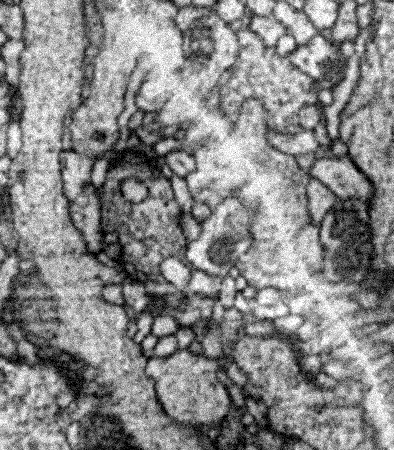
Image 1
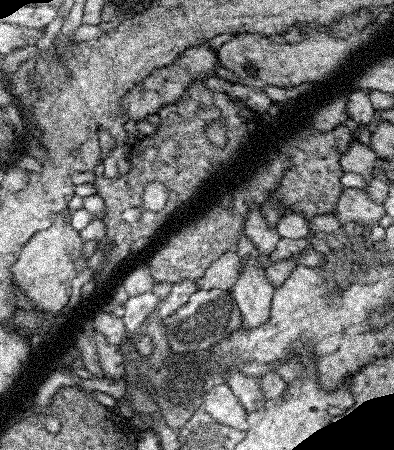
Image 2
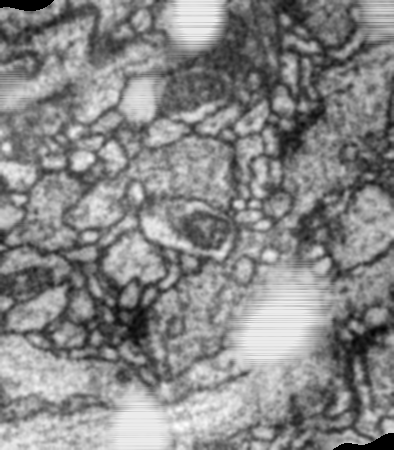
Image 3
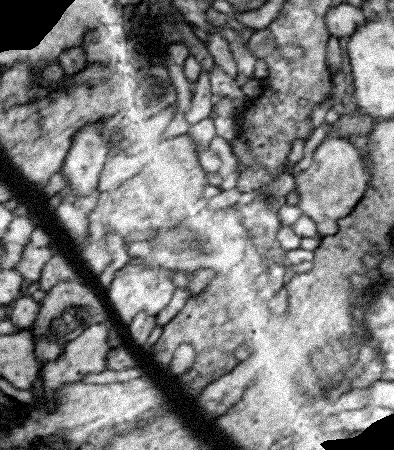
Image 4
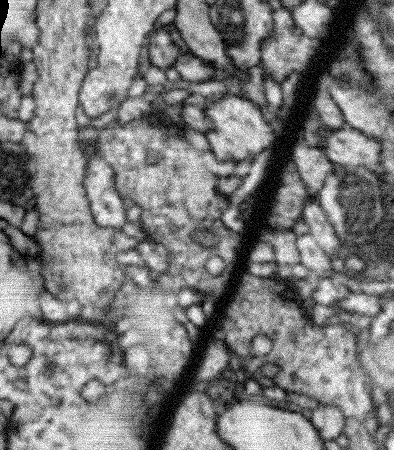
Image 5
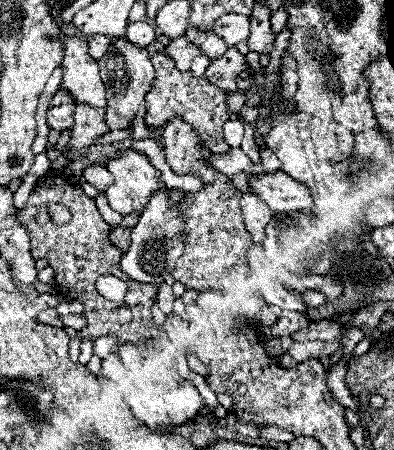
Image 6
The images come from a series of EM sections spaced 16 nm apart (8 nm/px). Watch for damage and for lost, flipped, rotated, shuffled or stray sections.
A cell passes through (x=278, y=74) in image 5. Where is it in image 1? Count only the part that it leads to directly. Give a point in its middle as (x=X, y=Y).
(x=259, y=73)

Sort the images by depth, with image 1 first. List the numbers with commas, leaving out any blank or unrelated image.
1, 4, 6, 2, 3, 5

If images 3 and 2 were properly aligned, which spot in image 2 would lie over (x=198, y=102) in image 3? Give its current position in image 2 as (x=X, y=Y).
(x=197, y=313)

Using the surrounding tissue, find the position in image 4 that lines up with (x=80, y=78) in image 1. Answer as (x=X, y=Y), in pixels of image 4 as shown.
(x=159, y=417)

